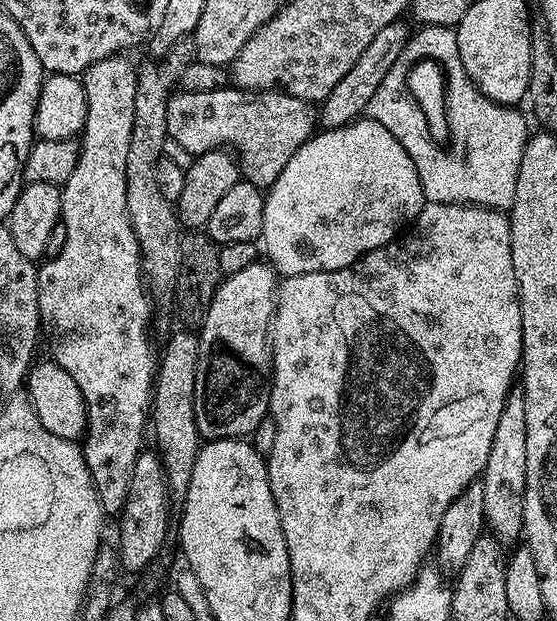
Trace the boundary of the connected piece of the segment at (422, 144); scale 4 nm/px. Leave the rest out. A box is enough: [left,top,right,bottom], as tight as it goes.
[368,26,531,211]

